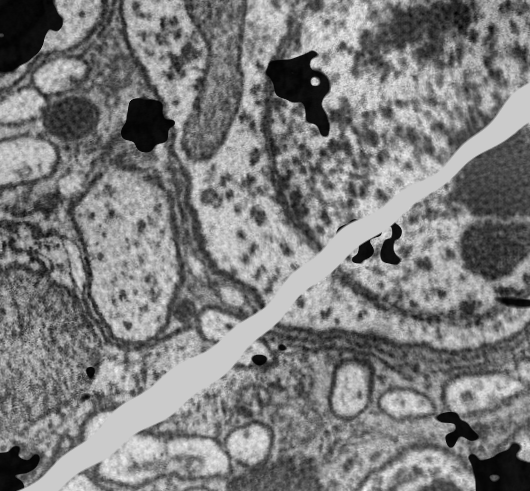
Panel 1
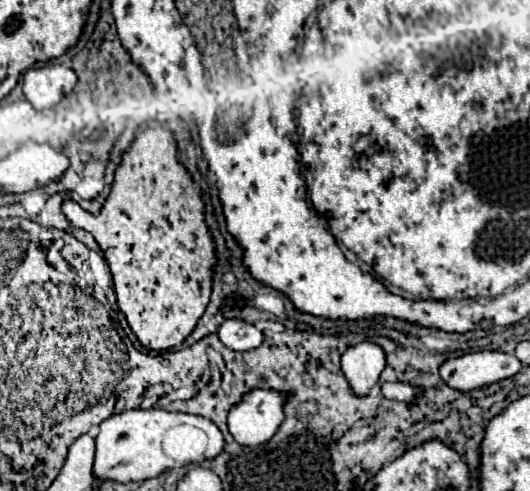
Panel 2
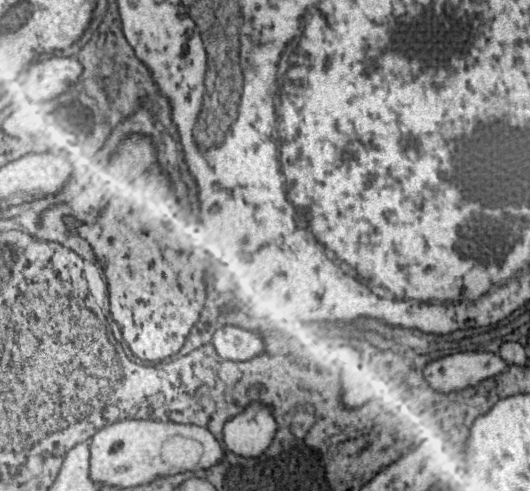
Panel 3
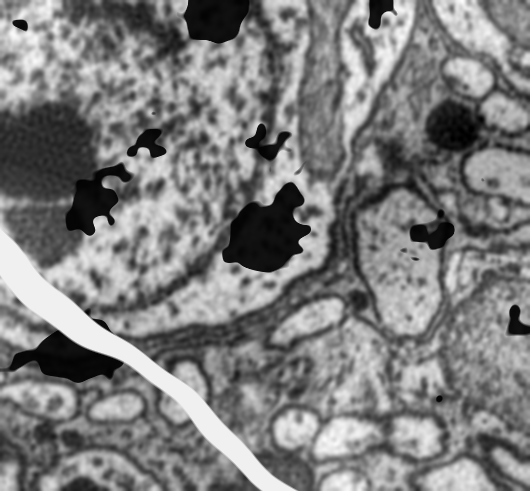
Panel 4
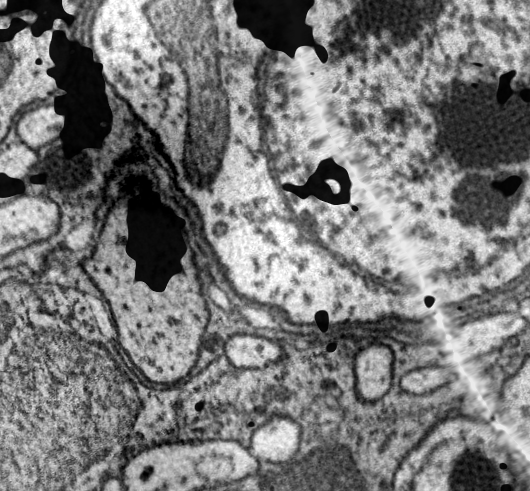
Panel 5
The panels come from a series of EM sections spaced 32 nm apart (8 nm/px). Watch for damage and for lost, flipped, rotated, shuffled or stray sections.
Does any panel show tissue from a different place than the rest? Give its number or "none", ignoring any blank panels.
none

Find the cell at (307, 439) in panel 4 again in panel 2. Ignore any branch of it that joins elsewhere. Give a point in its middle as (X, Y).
(258, 416)

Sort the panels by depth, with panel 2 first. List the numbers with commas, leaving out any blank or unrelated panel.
2, 3, 5, 1, 4

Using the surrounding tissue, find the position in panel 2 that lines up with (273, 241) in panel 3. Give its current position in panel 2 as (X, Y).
(290, 243)

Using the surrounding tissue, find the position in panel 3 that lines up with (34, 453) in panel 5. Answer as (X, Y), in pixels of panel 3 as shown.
(7, 409)

